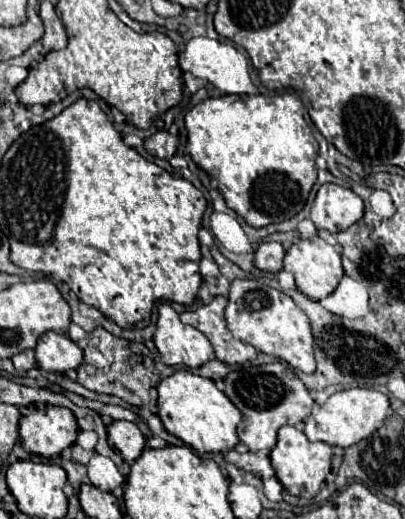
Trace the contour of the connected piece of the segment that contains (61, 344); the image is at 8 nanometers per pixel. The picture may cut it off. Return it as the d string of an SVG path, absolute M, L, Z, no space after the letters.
M43 333L35 347L35 361L43 371L63 373L67 369L77 369L81 365L81 349L67 337L59 333Z

